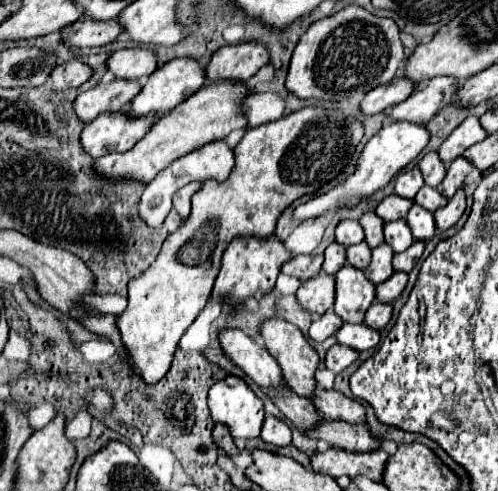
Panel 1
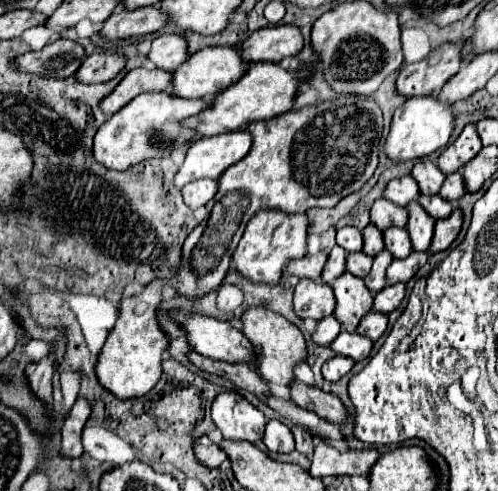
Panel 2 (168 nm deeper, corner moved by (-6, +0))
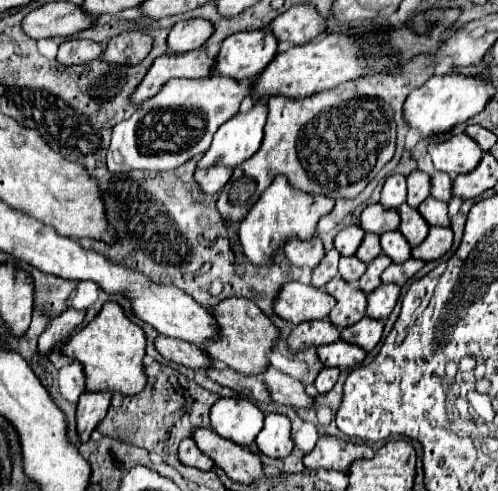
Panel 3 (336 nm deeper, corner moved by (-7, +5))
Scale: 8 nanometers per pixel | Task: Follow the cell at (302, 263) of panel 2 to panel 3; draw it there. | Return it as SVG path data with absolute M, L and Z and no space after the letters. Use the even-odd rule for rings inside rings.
M289 237L289 241L285 243L285 255L287 259L297 265L297 267L317 267L319 261L323 259L325 251L323 251L323 243L319 237L311 237L311 239L299 239L299 237Z

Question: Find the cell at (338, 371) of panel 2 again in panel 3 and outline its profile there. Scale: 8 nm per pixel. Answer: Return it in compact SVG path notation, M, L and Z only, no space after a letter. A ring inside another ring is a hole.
M323 369L317 379L315 379L315 389L319 395L325 395L333 389L333 385L337 383L337 377L339 377L339 369Z

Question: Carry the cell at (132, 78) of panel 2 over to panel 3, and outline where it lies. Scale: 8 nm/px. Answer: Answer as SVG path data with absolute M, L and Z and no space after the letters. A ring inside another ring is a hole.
M199 47L189 53L181 53L181 55L161 55L155 59L145 79L131 95L131 101L135 103L147 101L147 97L159 93L163 83L167 83L169 79L211 77L213 67L215 67L215 57L209 55L205 47Z

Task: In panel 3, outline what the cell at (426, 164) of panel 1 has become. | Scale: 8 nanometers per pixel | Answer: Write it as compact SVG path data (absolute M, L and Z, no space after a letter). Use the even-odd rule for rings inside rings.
M413 171L407 177L407 205L417 209L429 197L429 175L423 171Z

